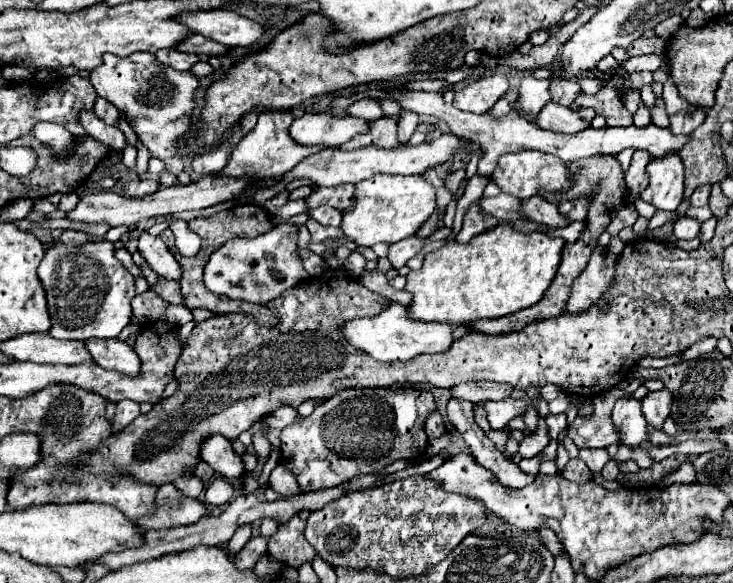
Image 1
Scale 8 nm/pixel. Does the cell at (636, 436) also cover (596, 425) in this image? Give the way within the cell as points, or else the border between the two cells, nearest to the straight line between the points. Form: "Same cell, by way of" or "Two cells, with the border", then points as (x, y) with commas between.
Two cells, with the border (618, 443), (618, 434), (611, 420), (611, 412), (614, 408), (614, 405), (616, 404), (616, 401), (619, 398), (629, 396)

